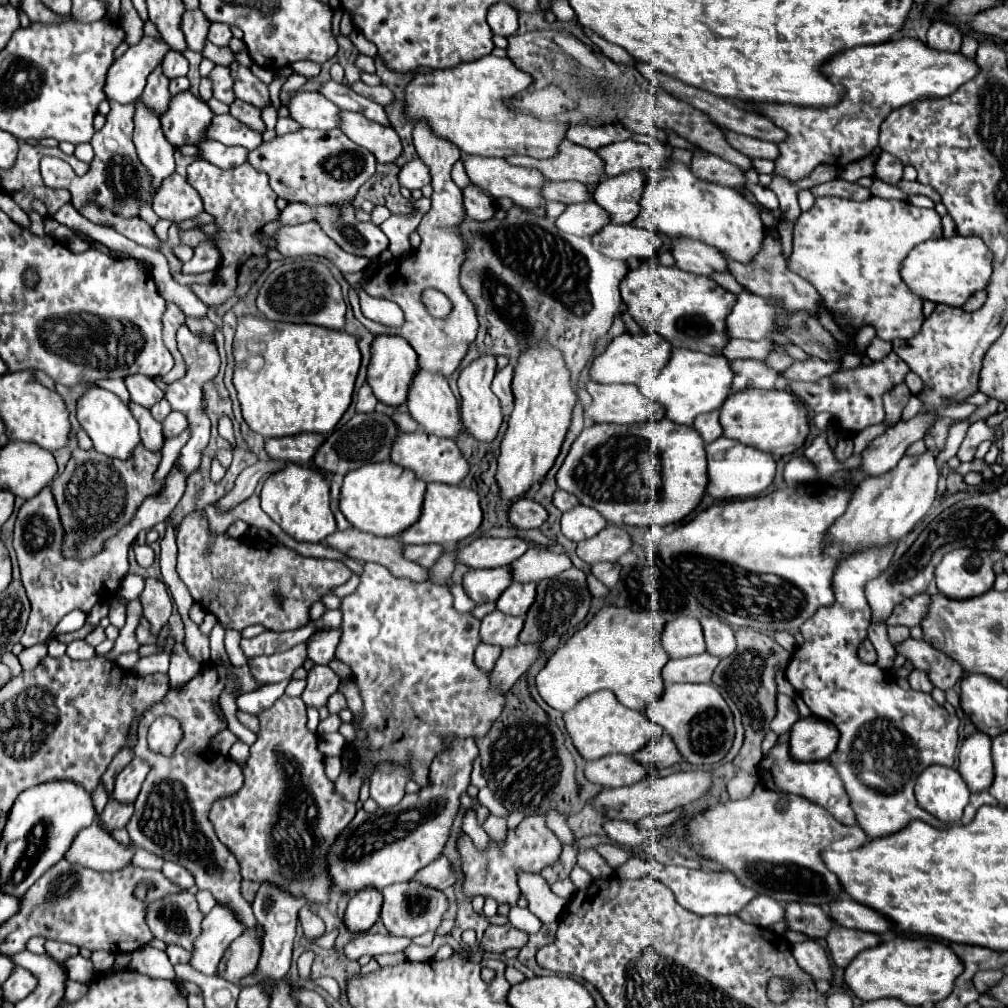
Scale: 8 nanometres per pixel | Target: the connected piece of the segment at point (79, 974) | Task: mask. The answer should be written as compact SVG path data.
M80 954L75 957L70 957L65 962L65 966L69 979L80 983L91 981L95 973L92 961L82 957Z

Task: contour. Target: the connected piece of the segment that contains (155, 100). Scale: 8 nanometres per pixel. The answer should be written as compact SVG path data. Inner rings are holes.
M159 65L147 77L147 85L145 85L145 91L141 95L145 105L151 107L157 115L163 115L167 111L167 105L169 105L169 99L171 99L171 93L169 93L167 85L169 85L169 79L163 75L163 69Z

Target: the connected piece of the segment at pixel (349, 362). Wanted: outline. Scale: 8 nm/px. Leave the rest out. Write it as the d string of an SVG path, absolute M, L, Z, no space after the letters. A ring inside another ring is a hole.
M239 317L235 343L233 385L247 425L263 437L287 437L297 433L327 433L351 405L355 377L361 365L357 339L345 331L333 331L313 324L279 323L263 317Z

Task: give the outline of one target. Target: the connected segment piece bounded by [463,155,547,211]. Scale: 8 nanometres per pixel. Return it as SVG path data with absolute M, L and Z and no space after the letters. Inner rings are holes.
M467 155L463 159L463 163L465 163L465 169L467 169L467 175L469 175L471 183L481 187L491 197L495 197L495 199L509 197L517 207L527 209L527 211L533 211L533 209L545 205L541 189L543 189L543 183L547 183L547 179L543 179L543 175L539 175L539 171L527 169L527 167L513 167L505 159L499 159L499 157Z

